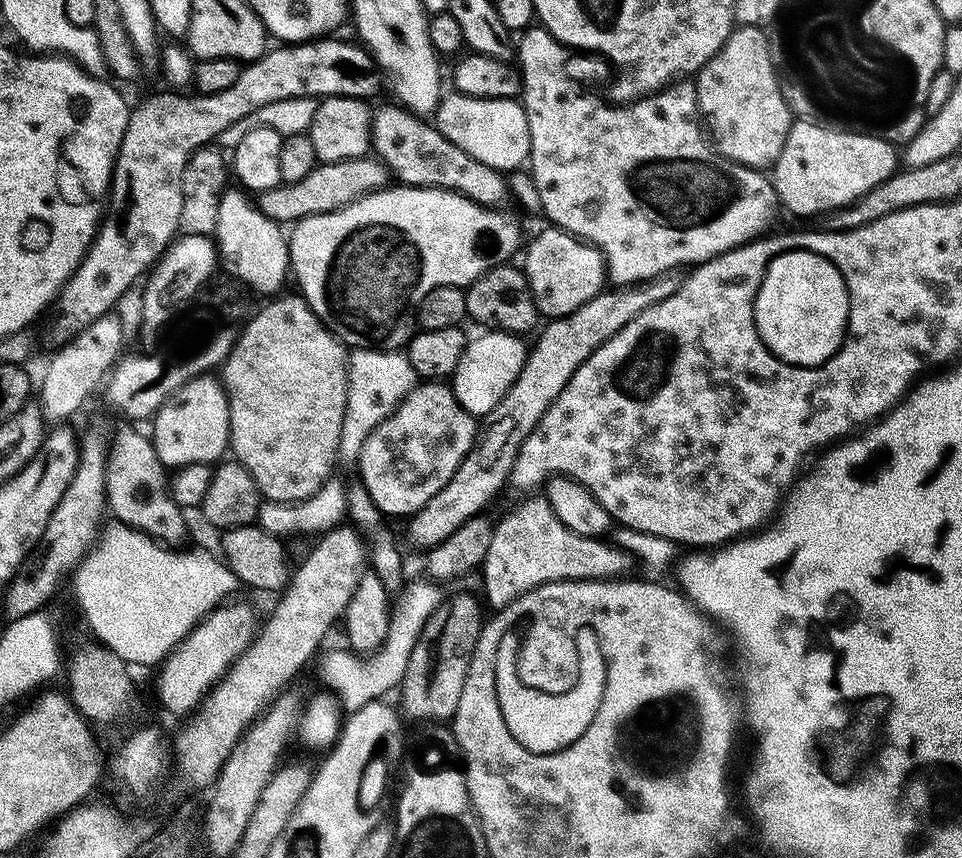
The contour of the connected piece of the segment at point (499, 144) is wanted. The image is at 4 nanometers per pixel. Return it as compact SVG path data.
M450 92L450 95L447 93L441 97L434 111L434 126L476 161L484 162L491 168L510 172L527 161L529 126L523 105L517 99L476 99Z

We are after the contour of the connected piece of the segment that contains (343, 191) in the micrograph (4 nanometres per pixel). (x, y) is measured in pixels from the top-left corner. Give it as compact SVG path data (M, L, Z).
M365 154L353 160L342 162L330 162L329 164L317 163L310 174L304 178L298 178L296 182L279 183L275 188L259 193L258 207L266 218L275 220L281 226L291 225L297 220L313 216L314 214L326 214L354 202L367 192L378 192L382 188L389 187L390 173L383 160L372 154Z

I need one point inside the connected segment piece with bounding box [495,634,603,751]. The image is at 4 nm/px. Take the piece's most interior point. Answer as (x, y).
(544, 722)

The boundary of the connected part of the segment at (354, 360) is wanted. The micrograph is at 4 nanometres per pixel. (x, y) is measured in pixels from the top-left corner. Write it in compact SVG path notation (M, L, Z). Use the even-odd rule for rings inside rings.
M379 347L357 348L348 352L348 404L344 409L339 455L355 461L359 457L366 438L386 417L395 410L411 388L415 388L418 377L414 366L410 366L407 355L400 350L381 350Z

